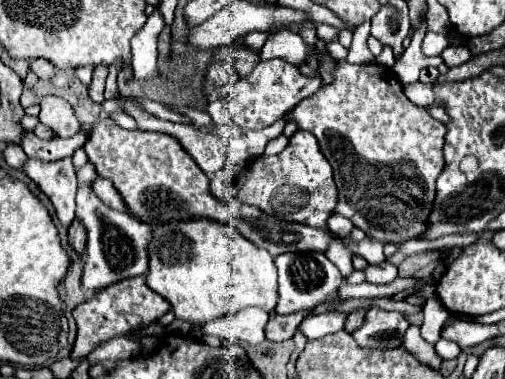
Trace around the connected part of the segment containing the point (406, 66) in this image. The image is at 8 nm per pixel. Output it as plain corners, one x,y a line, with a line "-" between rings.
425,16
425,21
417,29
417,33
411,37
411,45
405,49
403,57
393,65
393,71
395,71
395,75
399,77
399,81
403,85
417,81
419,79
419,71
423,67
439,67
439,65
443,65
443,59
441,57
425,57
421,53
421,41
423,41
427,31

